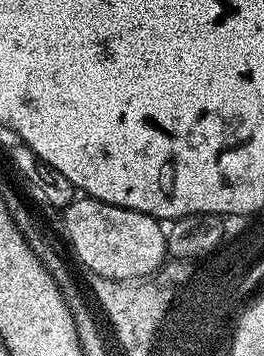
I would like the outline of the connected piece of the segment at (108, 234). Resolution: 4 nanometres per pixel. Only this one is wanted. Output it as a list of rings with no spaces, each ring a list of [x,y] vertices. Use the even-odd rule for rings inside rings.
[[[89,198],[74,199],[61,216],[70,248],[90,274],[114,280],[139,280],[153,276],[167,261],[167,233],[153,216]]]

